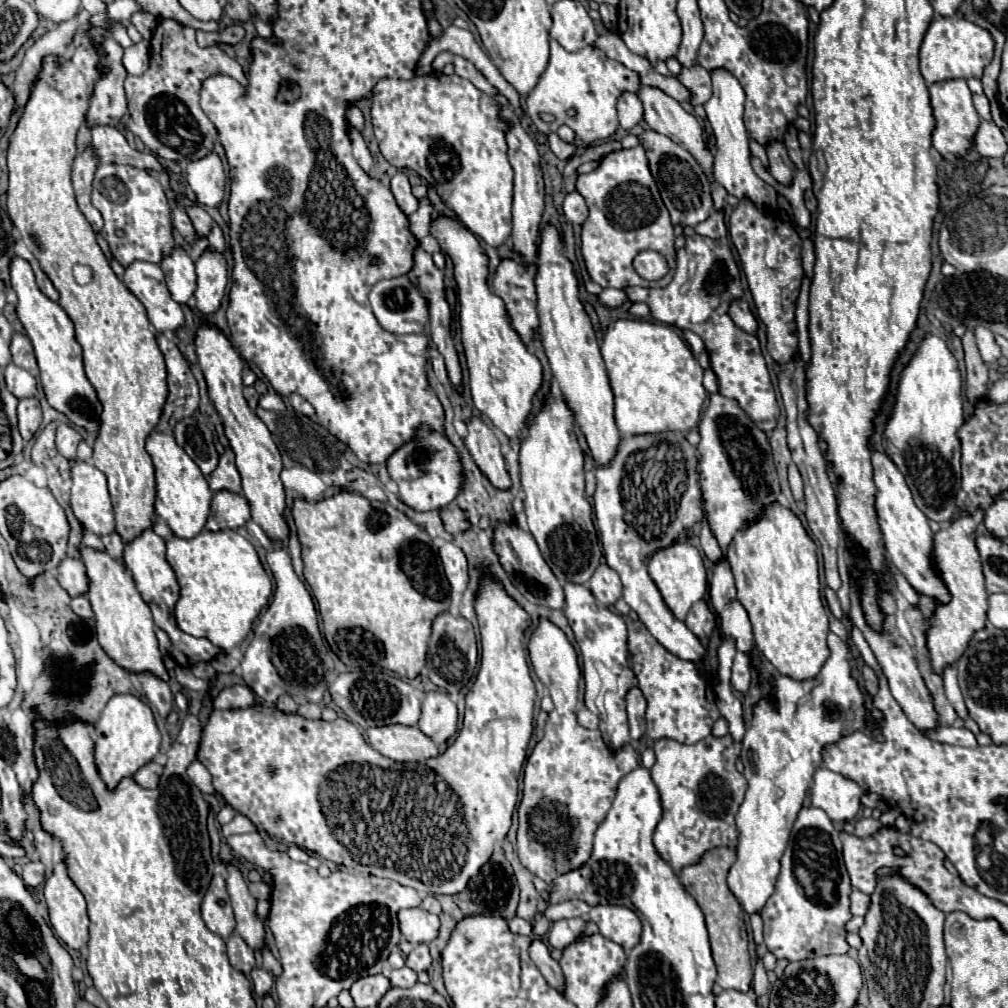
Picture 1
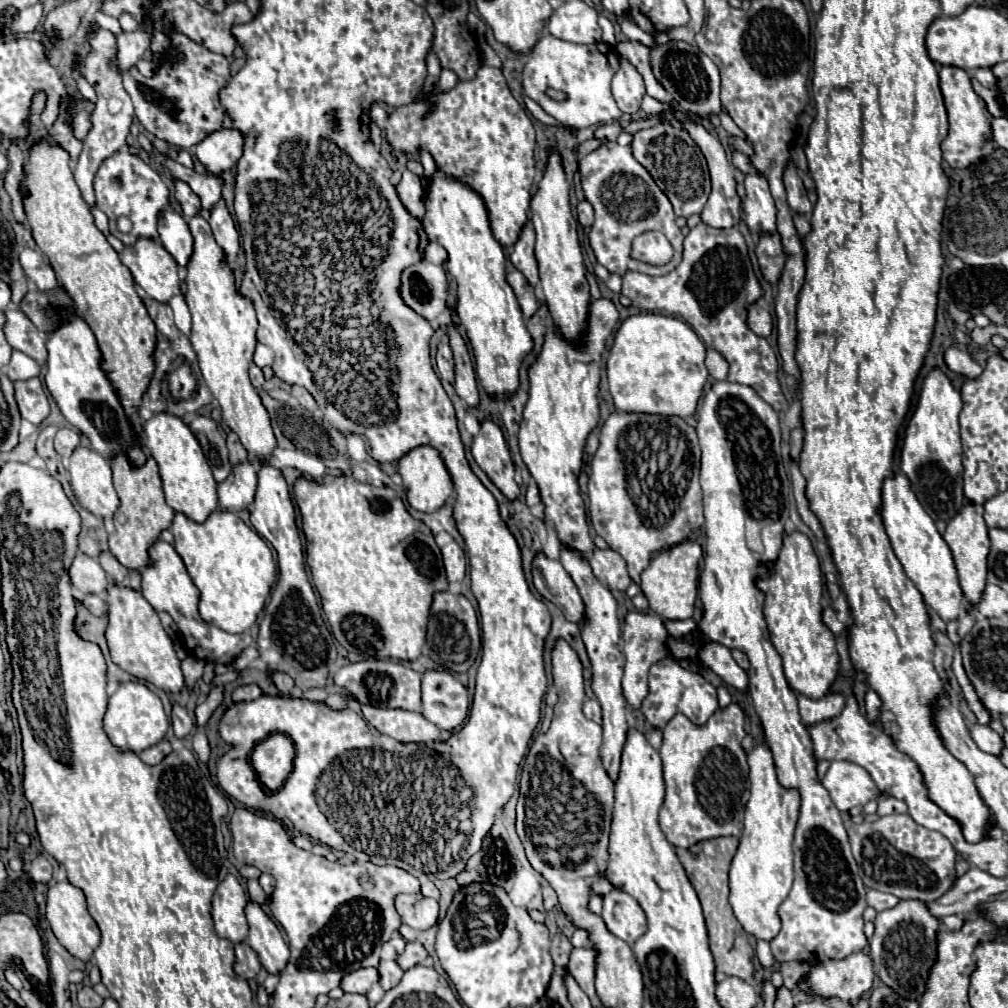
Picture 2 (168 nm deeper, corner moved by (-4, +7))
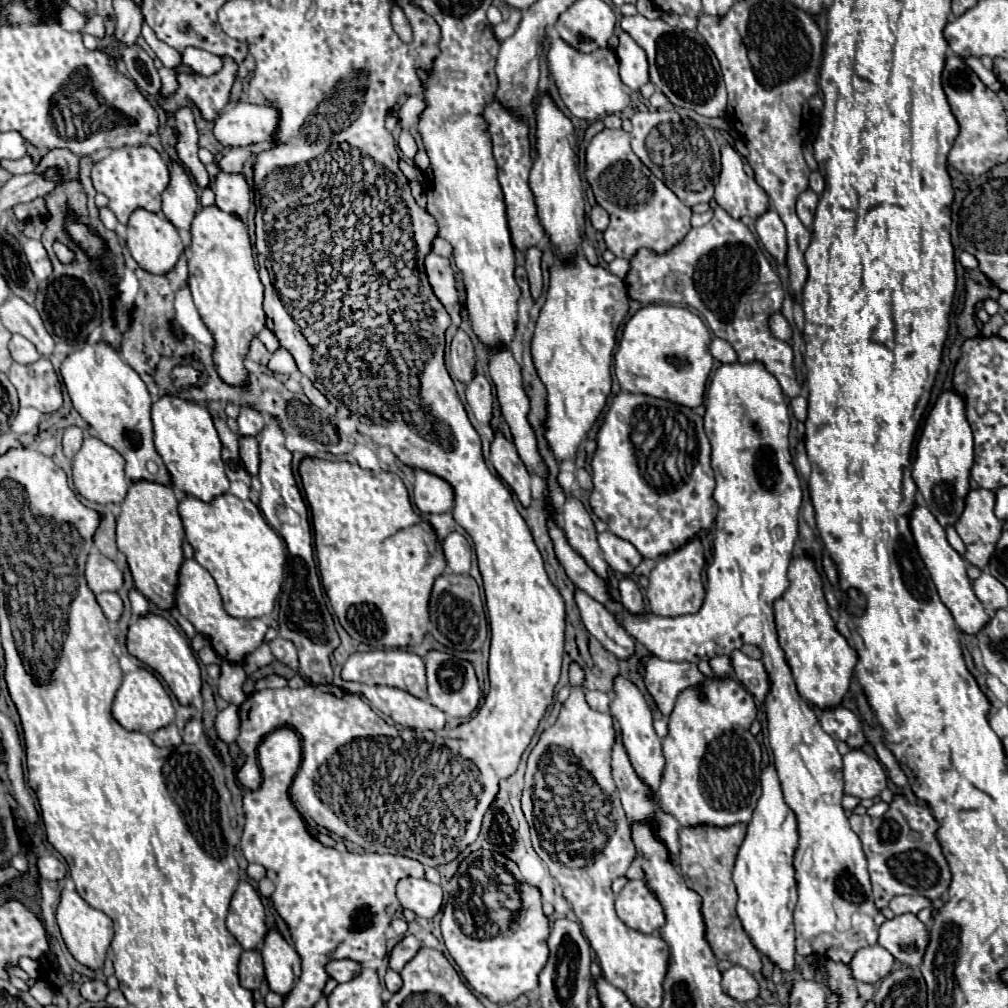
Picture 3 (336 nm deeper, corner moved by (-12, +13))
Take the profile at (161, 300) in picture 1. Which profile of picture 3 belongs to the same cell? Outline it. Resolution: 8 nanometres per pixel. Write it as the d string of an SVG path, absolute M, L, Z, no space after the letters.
M137 209L137 213L133 213L129 217L127 247L129 247L129 253L133 255L133 259L139 263L139 267L151 275L167 275L177 265L177 261L183 253L177 229L167 219L163 219L155 213L149 213L145 209Z

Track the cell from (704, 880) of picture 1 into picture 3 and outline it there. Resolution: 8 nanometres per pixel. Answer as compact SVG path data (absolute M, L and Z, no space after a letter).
M701 825L701 829L681 829L679 833L679 873L683 881L701 895L703 899L703 919L705 919L705 937L715 953L717 959L731 961L733 965L745 967L749 973L761 973L763 961L761 953L753 945L751 937L745 933L737 913L737 891L731 881L731 869L735 865L737 851L745 839L747 825L731 825L725 829L713 829L707 825Z

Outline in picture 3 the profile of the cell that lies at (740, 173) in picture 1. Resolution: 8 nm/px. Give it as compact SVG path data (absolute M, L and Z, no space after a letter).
M769 209L757 217L757 235L765 249L779 261L785 263L787 241L785 241L785 225L777 211Z

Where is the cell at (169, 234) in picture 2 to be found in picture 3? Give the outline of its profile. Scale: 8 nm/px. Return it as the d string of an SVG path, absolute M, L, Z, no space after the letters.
M171 165L171 183L163 191L163 215L175 225L177 231L189 231L195 211L199 207L195 187L189 175L179 165Z

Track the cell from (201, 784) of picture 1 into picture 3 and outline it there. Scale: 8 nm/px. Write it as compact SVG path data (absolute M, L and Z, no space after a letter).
M229 705L227 709L219 711L215 717L215 733L223 743L233 743L239 733L239 715L237 707Z

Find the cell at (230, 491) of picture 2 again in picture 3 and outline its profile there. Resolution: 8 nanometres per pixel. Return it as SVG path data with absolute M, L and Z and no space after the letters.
M241 437L239 443L241 449L241 461L251 477L257 477L259 473L259 445L255 437Z

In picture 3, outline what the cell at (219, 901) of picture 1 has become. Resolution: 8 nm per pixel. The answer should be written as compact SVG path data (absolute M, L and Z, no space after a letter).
M239 881L231 897L227 929L243 949L259 949L267 933L263 903L249 881Z

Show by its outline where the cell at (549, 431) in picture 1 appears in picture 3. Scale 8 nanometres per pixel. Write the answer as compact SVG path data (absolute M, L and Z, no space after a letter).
M579 253L569 263L551 267L547 301L537 319L531 355L547 389L545 439L559 463L573 459L597 423L611 393L615 333L629 311L627 287L601 265L593 267Z

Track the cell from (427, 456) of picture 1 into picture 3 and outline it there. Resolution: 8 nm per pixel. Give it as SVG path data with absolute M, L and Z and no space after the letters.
M415 469L413 501L421 513L445 513L453 509L455 493L445 479L425 469Z

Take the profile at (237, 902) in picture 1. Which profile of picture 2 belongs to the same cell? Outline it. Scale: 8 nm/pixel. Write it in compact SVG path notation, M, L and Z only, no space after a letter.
M249 903L245 913L249 921L247 943L253 947L253 951L257 951L259 961L267 969L267 973L281 975L289 961L289 947L283 941L281 931L257 903Z

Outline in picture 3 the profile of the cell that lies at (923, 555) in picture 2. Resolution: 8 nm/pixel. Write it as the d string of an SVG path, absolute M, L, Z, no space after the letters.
M917 505L911 513L909 513L909 527L911 527L911 533L913 533L913 539L917 543L917 549L919 549L919 555L937 587L937 593L943 601L943 605L951 611L957 627L963 631L963 633L977 633L977 629L981 629L981 625L985 625L985 621L989 621L987 613L983 611L983 605L981 601L975 597L973 593L973 587L971 587L971 581L967 577L967 563L963 561L963 557L949 545L947 541L947 535L945 535L945 529L939 525L939 521L935 519L935 515L923 507L923 505Z

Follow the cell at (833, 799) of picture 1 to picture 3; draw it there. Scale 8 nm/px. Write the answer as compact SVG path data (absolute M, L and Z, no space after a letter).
M853 749L843 757L845 793L859 799L873 799L887 787L887 775L877 759Z

